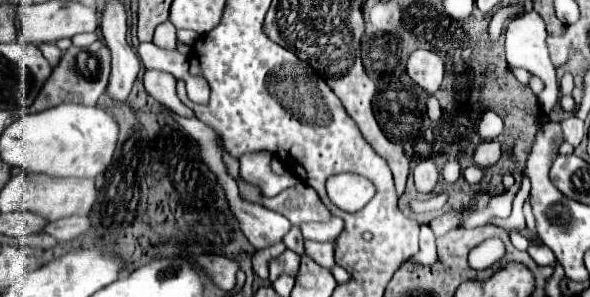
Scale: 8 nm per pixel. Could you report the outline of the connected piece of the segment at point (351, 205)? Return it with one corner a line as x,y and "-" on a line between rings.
356,173
332,175
326,181
326,191
330,201
348,213
362,209
376,195
376,187
366,177

